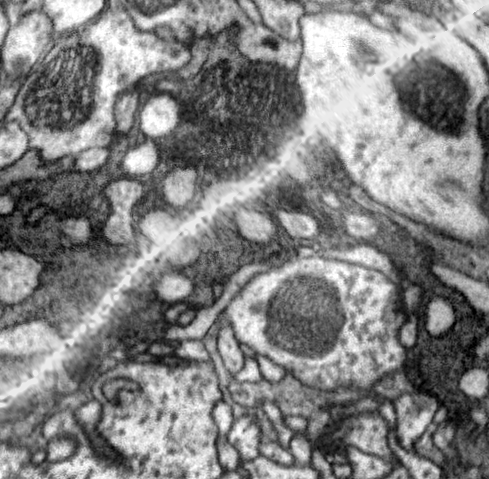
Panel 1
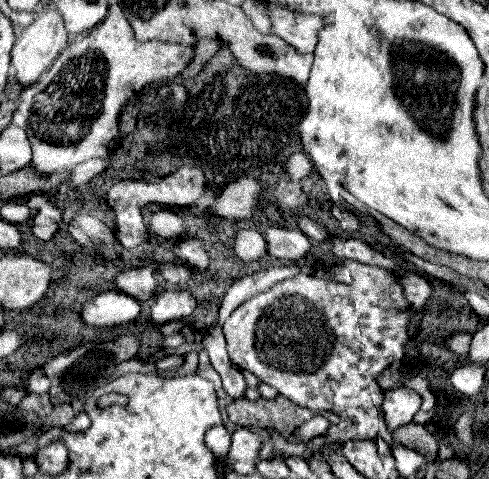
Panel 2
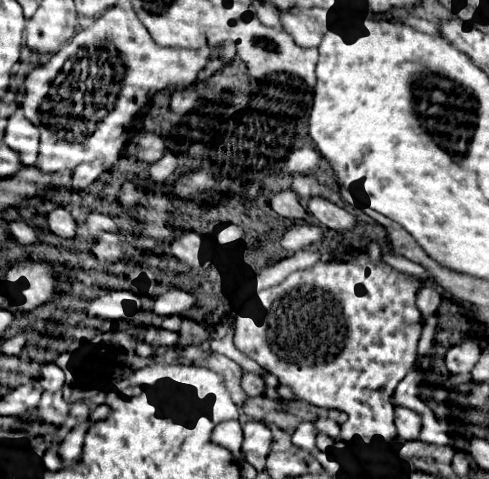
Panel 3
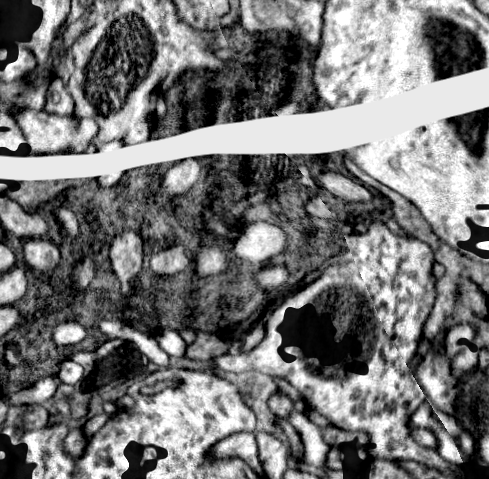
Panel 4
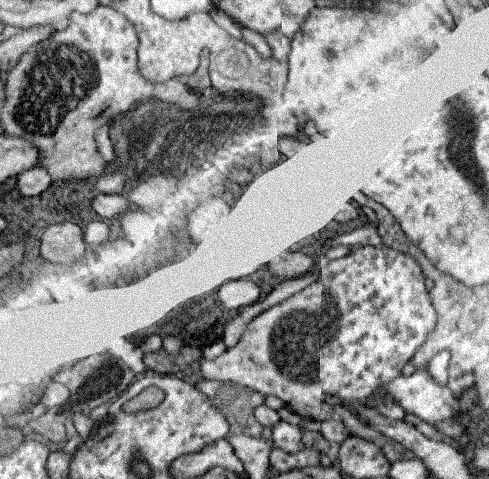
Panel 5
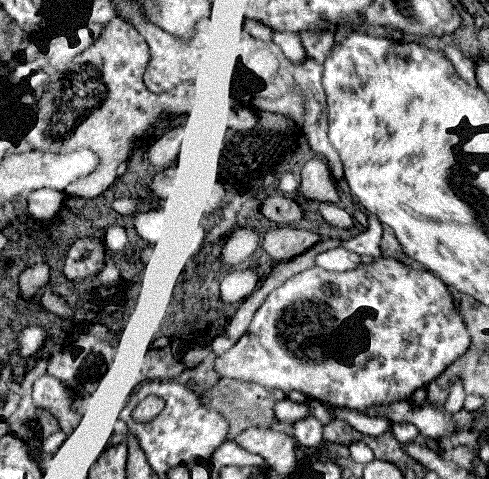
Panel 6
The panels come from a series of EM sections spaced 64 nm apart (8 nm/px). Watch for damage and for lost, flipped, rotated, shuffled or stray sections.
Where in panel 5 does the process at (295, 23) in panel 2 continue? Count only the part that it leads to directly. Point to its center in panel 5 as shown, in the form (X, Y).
(287, 14)

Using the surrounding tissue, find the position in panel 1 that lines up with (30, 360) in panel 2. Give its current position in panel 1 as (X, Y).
(24, 360)

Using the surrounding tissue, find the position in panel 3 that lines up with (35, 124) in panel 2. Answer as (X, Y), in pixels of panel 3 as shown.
(48, 114)

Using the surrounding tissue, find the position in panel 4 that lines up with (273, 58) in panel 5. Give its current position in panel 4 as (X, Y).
(305, 1)

